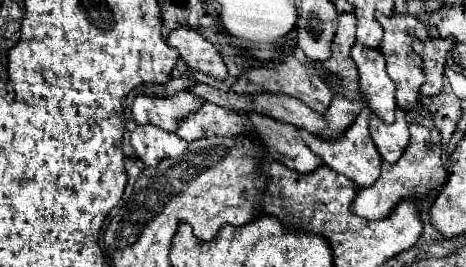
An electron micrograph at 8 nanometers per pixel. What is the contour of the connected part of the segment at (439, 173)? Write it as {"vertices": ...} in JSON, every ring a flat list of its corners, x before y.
{"vertices":[[417,105,409,111,405,111,407,123,411,129,411,141,403,153,403,157,397,163,383,163,379,179,365,189,357,191,357,199,353,201,353,213,365,217,365,219,383,219,387,217,393,207,405,199,405,197,417,197,421,199,429,189,441,189,441,185,447,179,445,163,441,161,443,149,441,149,441,133,433,123,433,115,427,107]]}

